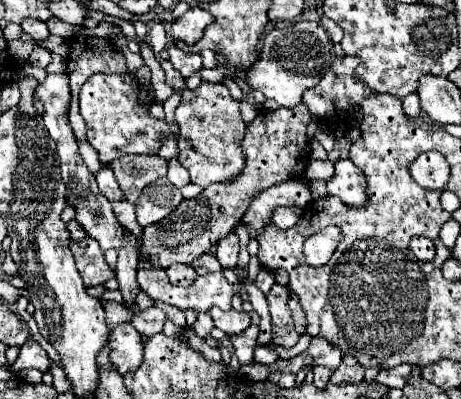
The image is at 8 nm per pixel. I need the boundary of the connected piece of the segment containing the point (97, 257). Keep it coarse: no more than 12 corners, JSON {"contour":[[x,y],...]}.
{"contour":[[95,240],[71,242],[85,286],[105,284],[115,272]]}

